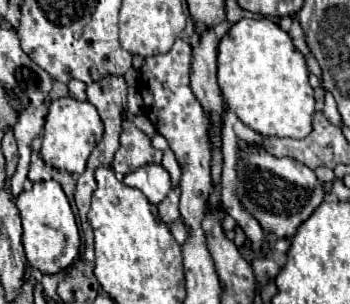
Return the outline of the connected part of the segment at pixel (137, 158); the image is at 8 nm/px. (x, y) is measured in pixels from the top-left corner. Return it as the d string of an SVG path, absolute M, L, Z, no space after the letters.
M124 120L120 148L112 164L114 172L130 174L134 168L142 164L148 164L148 162L160 164L160 160L162 160L162 152L150 144L150 138L144 132L140 132L132 120Z

